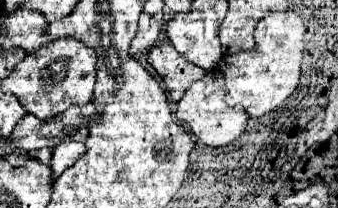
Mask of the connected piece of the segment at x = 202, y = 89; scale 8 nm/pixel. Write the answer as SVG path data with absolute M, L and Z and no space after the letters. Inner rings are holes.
M219 69L207 71L201 81L193 83L185 91L175 115L189 125L189 129L199 137L201 143L210 147L223 147L231 139L237 139L243 133L243 127L247 125L249 117L245 109L233 109L225 103L225 79Z

